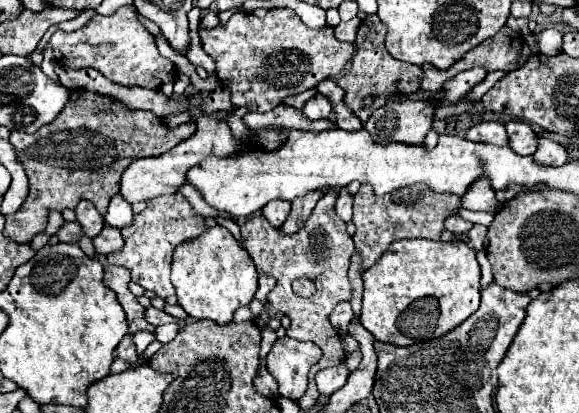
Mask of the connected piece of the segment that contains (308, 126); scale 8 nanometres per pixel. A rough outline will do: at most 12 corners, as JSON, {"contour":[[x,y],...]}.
{"contour":[[279,104],[269,114],[245,114],[259,128],[329,130],[327,118],[309,120],[301,110]]}

